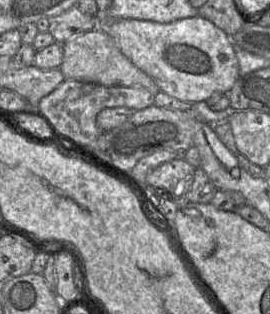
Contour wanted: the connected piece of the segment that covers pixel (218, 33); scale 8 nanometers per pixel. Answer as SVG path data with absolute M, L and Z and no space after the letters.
M201 16L171 23L97 18L96 28L108 34L120 51L154 80L160 91L180 101L198 103L214 92L228 94L240 77L231 37Z

